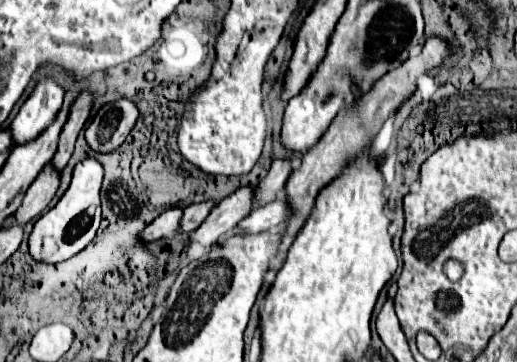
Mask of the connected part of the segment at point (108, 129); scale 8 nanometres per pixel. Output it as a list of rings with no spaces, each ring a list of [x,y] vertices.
[[[122,98],[118,102],[104,104],[84,132],[86,142],[94,152],[110,154],[126,140],[136,120],[138,108],[130,100]]]

